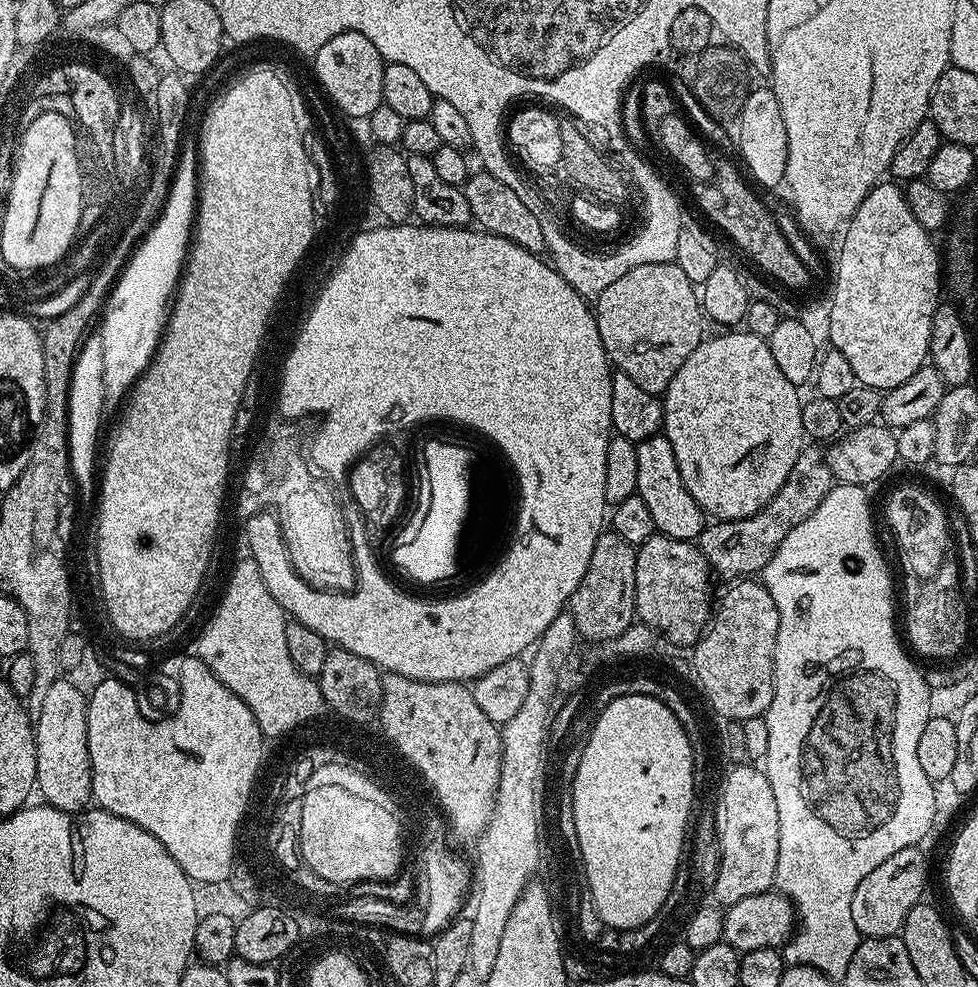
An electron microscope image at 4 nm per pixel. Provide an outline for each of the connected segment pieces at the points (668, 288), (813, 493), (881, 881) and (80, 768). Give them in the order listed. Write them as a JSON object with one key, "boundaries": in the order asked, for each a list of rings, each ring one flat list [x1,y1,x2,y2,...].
{"boundaries":[[[647,264,634,266,630,274,622,274,615,282,606,286,600,296,594,300,594,315,598,334,602,338,602,346,606,350,609,361,619,371,630,374,642,390,650,390,650,394,660,396,670,386,674,374,694,354,694,350,705,339,702,326,705,317,702,315,702,300,698,295,697,285,690,278,686,278,682,266,677,264]],[[820,446,801,448,794,462,794,470,790,470,786,482,782,482,782,490,778,490,778,494,774,494,774,498,770,498,770,502,762,506,762,510,758,510,750,518,718,520,702,529,698,547,709,568,717,577,752,578,763,573,766,562,770,562,778,546,782,546,782,538,786,538,786,534,790,534,790,530,794,530,798,522,810,518,810,514,818,510,822,498,826,498,832,487,834,477,825,449]],[[919,847,898,850,898,854,886,858,882,866,870,870,870,874,858,882,850,902,850,914,861,937,873,940,897,935,904,927,906,914,921,903,923,896,920,895,928,884,928,860,920,851]],[[59,678,47,691,42,714,34,722,36,734,36,788,41,792,43,803,63,812,79,814,89,807,92,800,92,767,88,745,88,696,76,684]]]}

